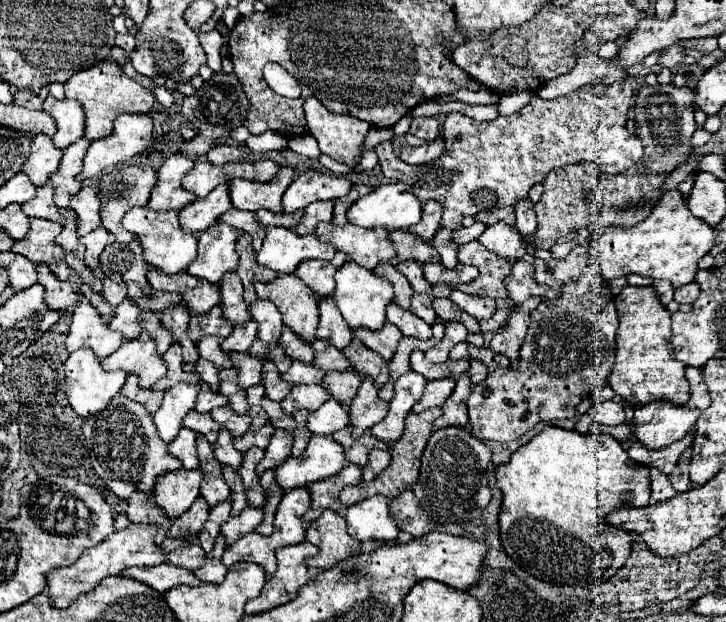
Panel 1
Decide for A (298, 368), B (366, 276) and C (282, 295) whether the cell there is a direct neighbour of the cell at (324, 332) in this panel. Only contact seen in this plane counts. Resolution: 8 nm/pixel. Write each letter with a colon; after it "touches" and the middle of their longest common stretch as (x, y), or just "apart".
A: apart
B: touches (341, 315)
C: touches (319, 319)

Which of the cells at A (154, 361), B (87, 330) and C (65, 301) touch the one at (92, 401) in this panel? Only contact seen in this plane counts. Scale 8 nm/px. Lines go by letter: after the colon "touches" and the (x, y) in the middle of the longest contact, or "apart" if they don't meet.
A: touches (111, 371)
B: touches (89, 349)
C: apart

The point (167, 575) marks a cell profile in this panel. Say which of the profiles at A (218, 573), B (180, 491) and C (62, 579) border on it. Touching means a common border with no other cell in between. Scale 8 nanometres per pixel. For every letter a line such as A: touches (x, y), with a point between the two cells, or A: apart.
A: touches (198, 578)
B: apart
C: touches (141, 566)

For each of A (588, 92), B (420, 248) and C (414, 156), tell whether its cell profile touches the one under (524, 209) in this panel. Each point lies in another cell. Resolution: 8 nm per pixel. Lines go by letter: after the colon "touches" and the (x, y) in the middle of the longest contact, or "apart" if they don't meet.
A: touches (520, 200)
B: apart
C: apart

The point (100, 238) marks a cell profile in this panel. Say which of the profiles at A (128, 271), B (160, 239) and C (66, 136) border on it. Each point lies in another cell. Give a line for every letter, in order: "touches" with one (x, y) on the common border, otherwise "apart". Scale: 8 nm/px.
A: touches (101, 252)
B: apart
C: apart

